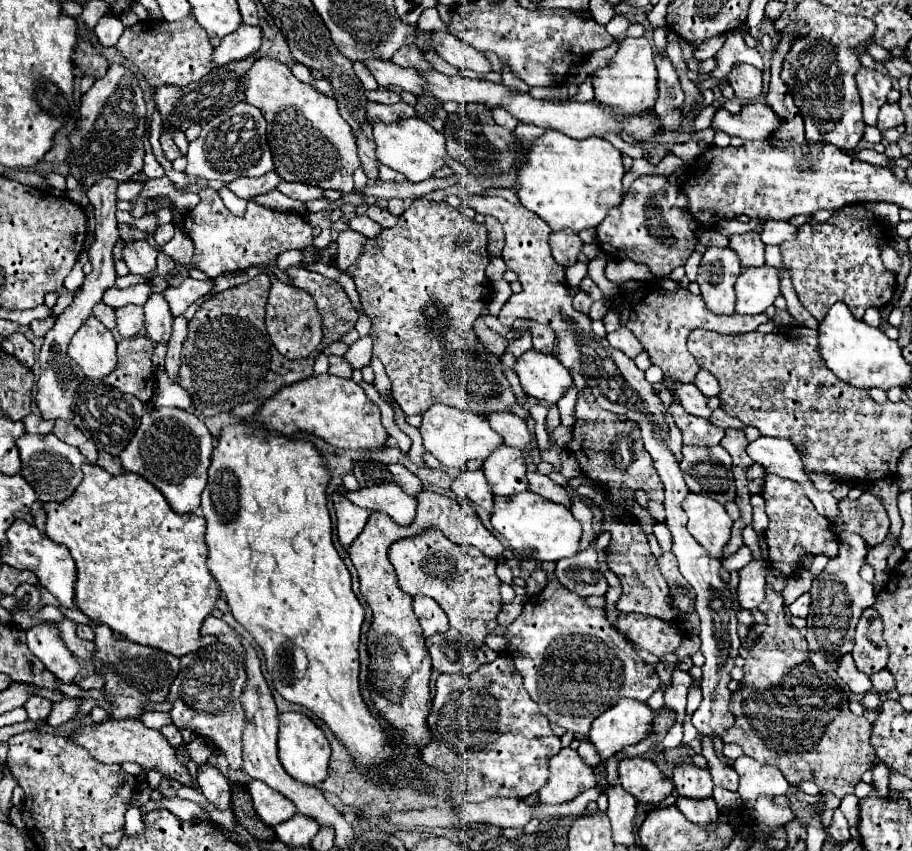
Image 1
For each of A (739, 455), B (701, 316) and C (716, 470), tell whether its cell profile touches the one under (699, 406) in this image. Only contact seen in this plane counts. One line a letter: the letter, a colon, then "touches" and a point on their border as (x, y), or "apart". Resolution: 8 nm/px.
A: apart
B: touches (682, 380)
C: apart

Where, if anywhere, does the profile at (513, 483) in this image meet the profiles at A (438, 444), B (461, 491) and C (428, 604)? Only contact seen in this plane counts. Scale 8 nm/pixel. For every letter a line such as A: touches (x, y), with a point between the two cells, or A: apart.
A: touches (492, 452)
B: touches (486, 481)
C: apart

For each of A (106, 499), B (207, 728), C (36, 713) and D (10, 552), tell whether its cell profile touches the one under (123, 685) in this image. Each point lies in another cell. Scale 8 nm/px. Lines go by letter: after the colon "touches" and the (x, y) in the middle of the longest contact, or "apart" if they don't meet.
A: touches (152, 646)
B: touches (174, 679)
C: apart
D: touches (70, 608)

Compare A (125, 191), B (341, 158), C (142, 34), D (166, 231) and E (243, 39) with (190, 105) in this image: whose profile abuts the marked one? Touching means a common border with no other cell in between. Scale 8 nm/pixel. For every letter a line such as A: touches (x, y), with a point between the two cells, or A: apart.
A: apart
B: touches (245, 76)
C: touches (185, 84)
D: apart
E: touches (236, 60)

